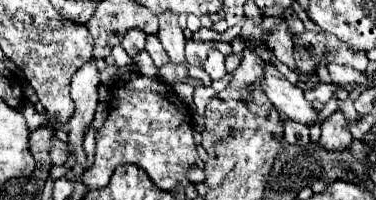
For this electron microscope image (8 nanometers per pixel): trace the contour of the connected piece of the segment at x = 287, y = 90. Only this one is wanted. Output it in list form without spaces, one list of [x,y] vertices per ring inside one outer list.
[[[265,66],[265,78],[261,84],[261,90],[269,96],[271,104],[279,108],[283,114],[289,116],[289,120],[301,122],[301,124],[317,124],[317,112],[311,108],[311,104],[305,100],[301,88],[291,84],[275,66]]]

